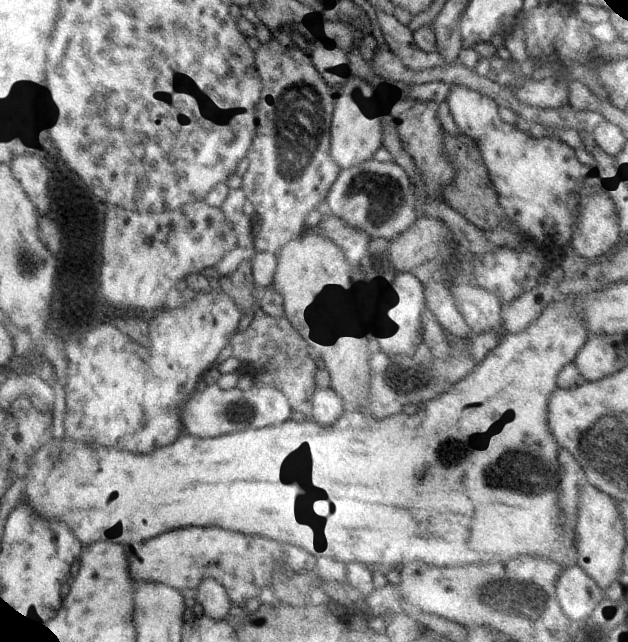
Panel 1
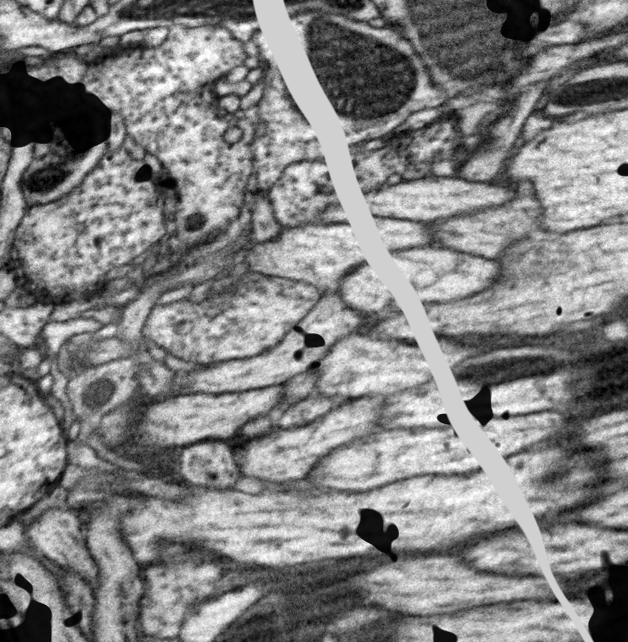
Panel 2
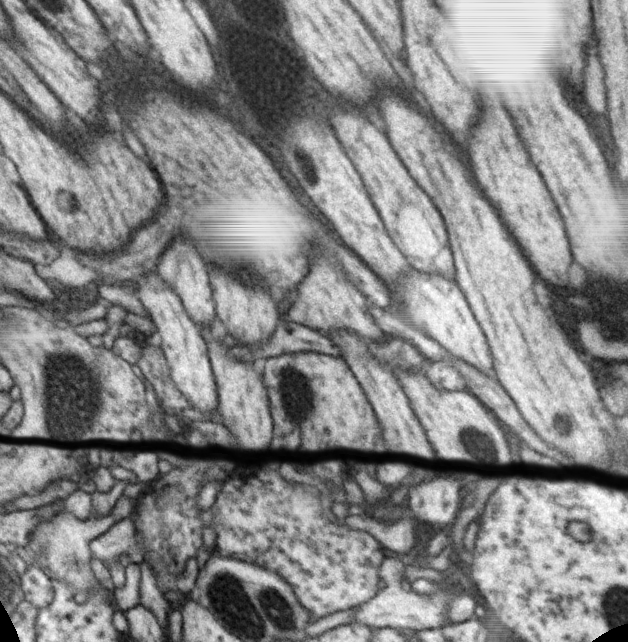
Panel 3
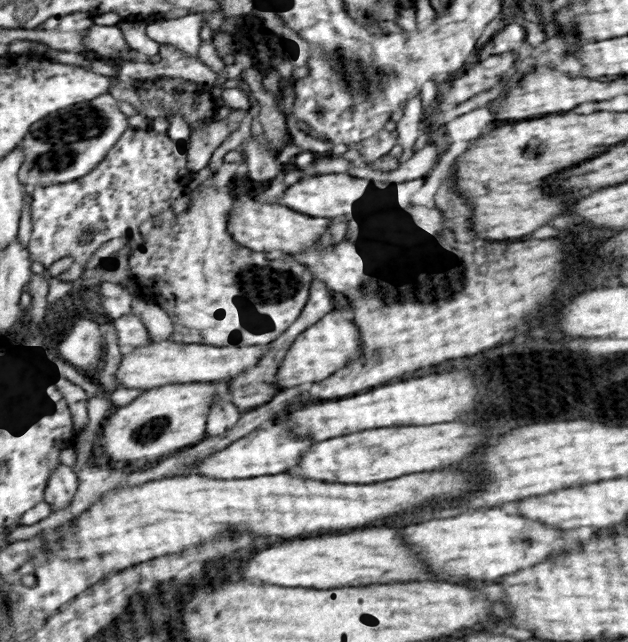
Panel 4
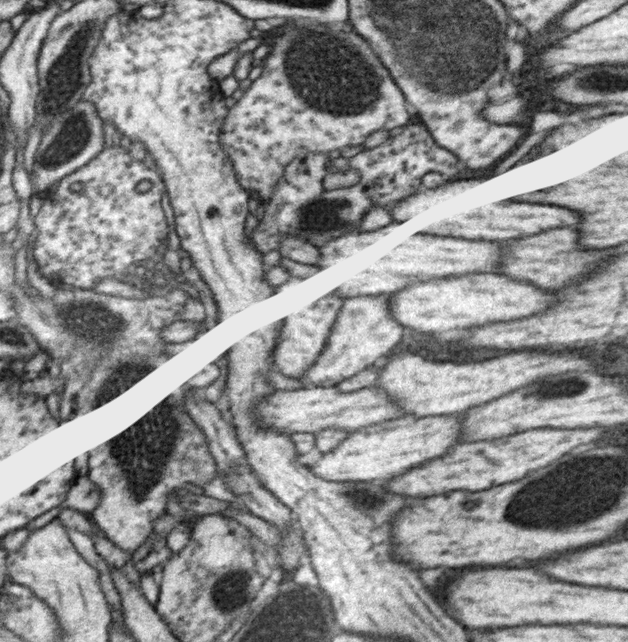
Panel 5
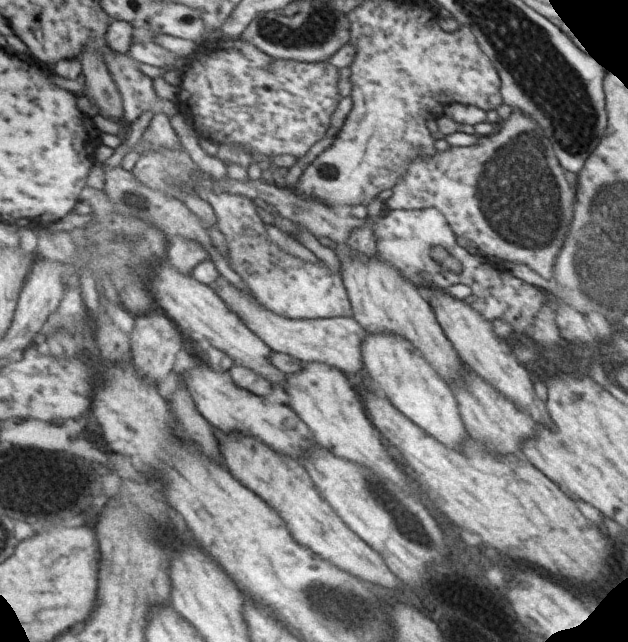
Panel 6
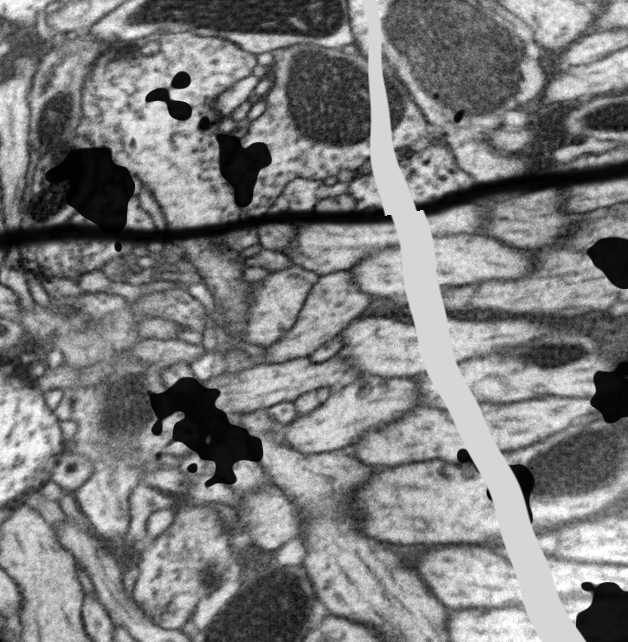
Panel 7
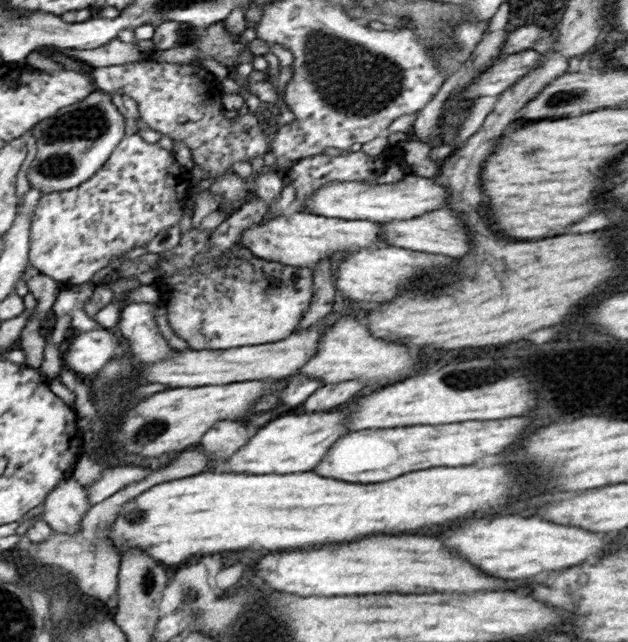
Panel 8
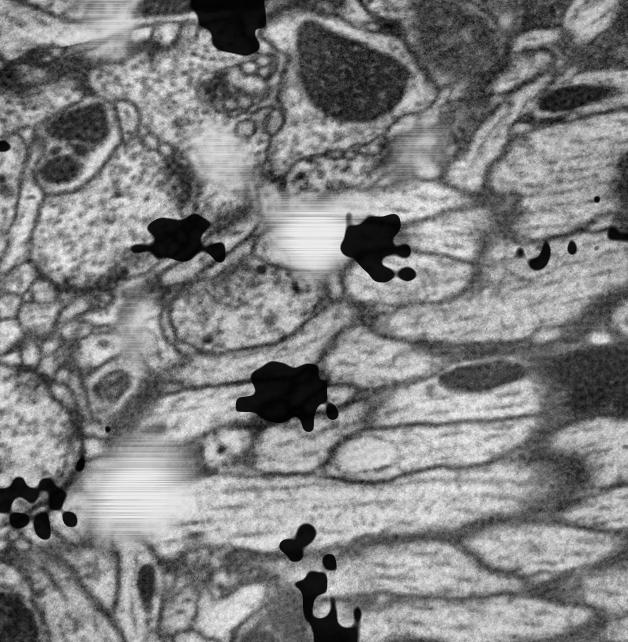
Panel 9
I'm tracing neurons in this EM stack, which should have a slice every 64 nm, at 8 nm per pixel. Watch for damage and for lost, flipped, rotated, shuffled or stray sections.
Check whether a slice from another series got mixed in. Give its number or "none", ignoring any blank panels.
1

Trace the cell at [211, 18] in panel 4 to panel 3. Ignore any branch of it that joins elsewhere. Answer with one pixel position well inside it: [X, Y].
[107, 544]

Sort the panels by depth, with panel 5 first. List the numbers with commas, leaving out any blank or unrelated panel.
5, 7, 6, 2, 9, 8, 3, 4

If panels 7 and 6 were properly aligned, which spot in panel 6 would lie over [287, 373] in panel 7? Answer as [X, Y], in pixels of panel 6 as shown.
[253, 347]

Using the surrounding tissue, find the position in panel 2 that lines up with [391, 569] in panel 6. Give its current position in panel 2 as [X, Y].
[566, 410]

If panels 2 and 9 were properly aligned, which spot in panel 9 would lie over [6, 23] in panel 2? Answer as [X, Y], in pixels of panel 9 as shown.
[11, 21]

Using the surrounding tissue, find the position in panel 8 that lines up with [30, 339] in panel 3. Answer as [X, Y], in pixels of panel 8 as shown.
[425, 62]

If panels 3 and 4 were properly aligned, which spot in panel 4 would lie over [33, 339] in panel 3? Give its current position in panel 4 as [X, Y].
[424, 64]

